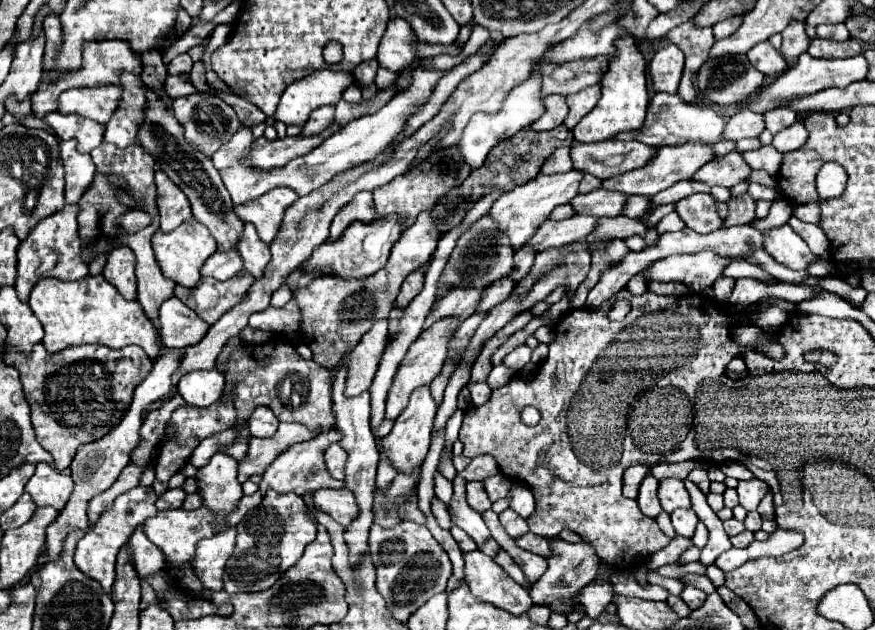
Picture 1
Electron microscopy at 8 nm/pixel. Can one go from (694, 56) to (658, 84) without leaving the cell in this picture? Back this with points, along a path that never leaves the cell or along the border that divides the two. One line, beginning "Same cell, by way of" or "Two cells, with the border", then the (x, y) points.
Two cells, with the border (667, 42), (670, 44), (678, 45), (679, 49), (681, 49), (684, 55), (684, 71), (676, 94)

